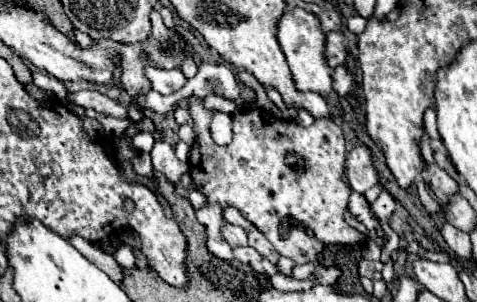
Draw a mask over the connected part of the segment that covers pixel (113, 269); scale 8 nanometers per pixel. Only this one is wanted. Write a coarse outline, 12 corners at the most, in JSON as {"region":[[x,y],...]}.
{"region":[[73,236],[71,242],[87,260],[117,284],[123,270],[111,254]]}

